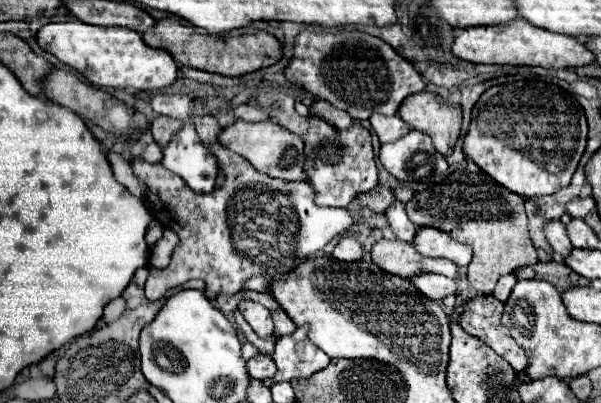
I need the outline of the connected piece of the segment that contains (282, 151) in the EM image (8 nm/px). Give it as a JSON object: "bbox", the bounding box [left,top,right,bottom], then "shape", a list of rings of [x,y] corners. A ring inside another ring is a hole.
{"bbox":[219,120,305,180],"shape":[[[235,120],[227,128],[223,128],[219,142],[225,148],[231,148],[239,156],[243,156],[253,168],[257,168],[259,172],[265,172],[267,176],[283,178],[283,180],[305,180],[303,140],[297,134],[285,130],[283,126],[279,126],[271,120],[261,120],[261,122]]]}

